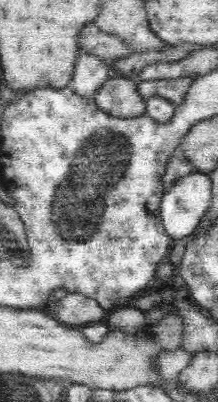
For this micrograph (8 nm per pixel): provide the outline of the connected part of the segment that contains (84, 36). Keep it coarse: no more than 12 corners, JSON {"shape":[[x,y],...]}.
{"shape":[[94,22],[83,28],[83,54],[107,61],[132,53],[129,44],[102,32]]}

